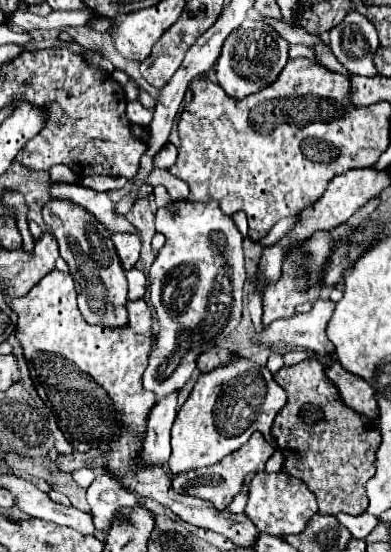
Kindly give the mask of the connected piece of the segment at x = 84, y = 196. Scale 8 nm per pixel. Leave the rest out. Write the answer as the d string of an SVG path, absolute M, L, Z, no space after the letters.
M51 183L51 195L63 197L69 201L75 201L83 209L95 215L95 219L105 225L111 231L135 231L131 223L127 223L125 217L117 217L113 211L113 201L109 199L109 193L97 193L93 189L87 189L83 185L71 185L71 183Z

